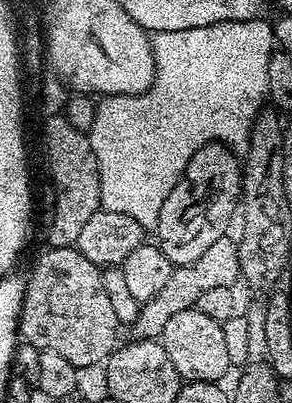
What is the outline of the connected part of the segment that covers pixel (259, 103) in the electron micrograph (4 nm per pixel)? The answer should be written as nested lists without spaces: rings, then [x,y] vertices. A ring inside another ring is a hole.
[[[265,18],[256,20],[245,20],[244,22],[216,22],[212,26],[200,26],[192,30],[168,30],[167,32],[153,33],[150,45],[154,51],[154,62],[156,75],[154,85],[138,96],[107,96],[96,107],[96,118],[90,127],[89,138],[92,150],[96,154],[98,173],[100,174],[100,208],[104,212],[115,212],[116,214],[128,214],[128,218],[136,218],[144,230],[154,230],[158,227],[160,218],[160,206],[164,206],[164,200],[176,186],[176,182],[184,174],[188,162],[198,153],[205,144],[225,144],[235,154],[245,153],[250,144],[250,135],[254,129],[254,121],[258,113],[263,111],[268,100],[268,62],[270,55],[276,51],[274,44],[274,32]]]

